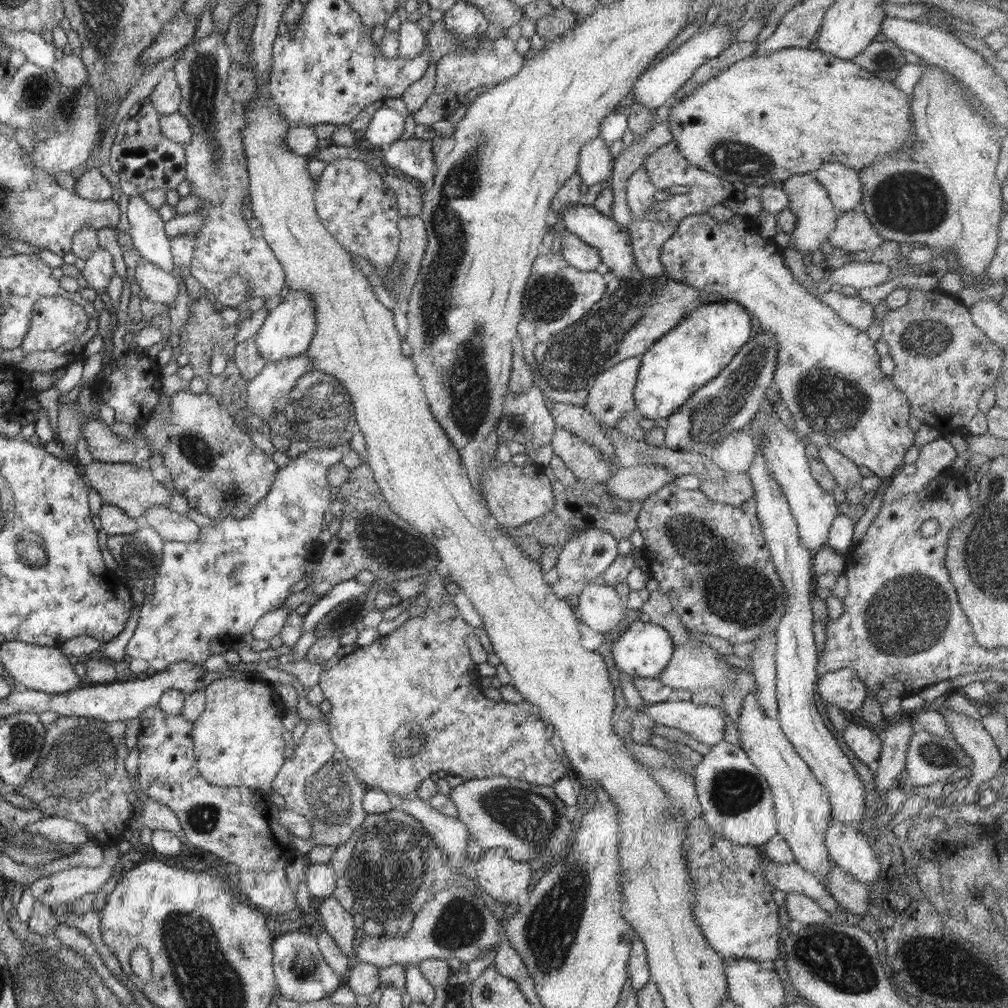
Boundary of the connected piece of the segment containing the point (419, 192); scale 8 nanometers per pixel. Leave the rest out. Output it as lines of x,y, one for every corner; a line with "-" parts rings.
390,174
382,176
382,178
384,184
386,184
390,190
393,190
401,216
419,216
421,214
423,207
423,190
417,183
413,182
411,179
405,178
402,180
402,178
391,176

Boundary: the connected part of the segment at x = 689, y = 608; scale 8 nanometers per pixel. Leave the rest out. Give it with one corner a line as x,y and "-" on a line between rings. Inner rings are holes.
670,482
643,502
636,518
644,543
648,572
667,596
688,633
713,634
730,644
754,641
760,631
776,628
787,606
788,591
776,573
756,510
755,498
739,506
710,501
700,491
682,489

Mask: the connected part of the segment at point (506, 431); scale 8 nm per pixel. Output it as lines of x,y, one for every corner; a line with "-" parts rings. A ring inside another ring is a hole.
533,384
528,390
520,394
508,392
503,404
503,411
497,422
496,438
498,442
513,441
524,445
526,449
538,450
540,447
551,443
558,425
555,423
551,410
546,407
543,392

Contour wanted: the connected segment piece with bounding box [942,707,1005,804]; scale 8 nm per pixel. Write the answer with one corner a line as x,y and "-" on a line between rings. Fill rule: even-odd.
950,707
942,712
944,720
948,725
949,731
953,738
960,744
960,748
967,752
967,755
971,758
972,767
968,779
970,780
968,785
960,790
957,790
951,796
952,803
955,804
972,804
976,803
976,789
984,781
990,780
999,774
999,769
1005,761
1002,759
994,740
991,738
990,733
986,731
981,720
975,720
970,716
963,713
958,713

